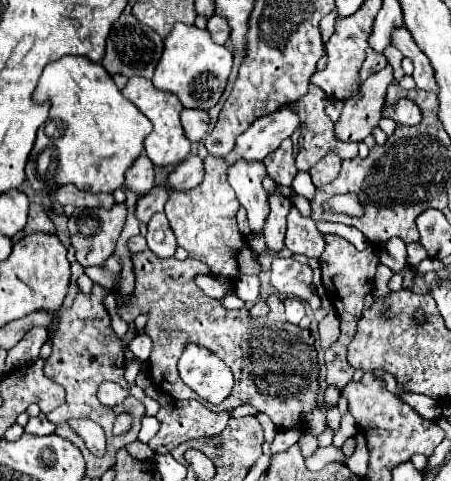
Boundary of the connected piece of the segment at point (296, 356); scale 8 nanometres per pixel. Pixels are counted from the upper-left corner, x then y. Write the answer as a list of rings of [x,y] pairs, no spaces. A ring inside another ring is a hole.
[[[150,250],[138,252],[132,256],[134,260],[134,268],[136,268],[136,288],[134,294],[130,298],[130,302],[122,302],[118,304],[116,312],[120,318],[126,321],[131,318],[128,316],[138,316],[138,314],[146,314],[148,316],[148,324],[146,324],[146,334],[152,338],[152,358],[150,362],[150,376],[152,382],[158,390],[168,392],[172,398],[198,398],[194,390],[190,390],[178,376],[178,360],[184,352],[184,348],[188,344],[200,344],[204,348],[208,348],[210,352],[214,352],[216,356],[220,356],[232,370],[234,374],[234,390],[232,394],[222,402],[222,404],[208,404],[206,400],[202,400],[202,404],[208,410],[214,412],[224,412],[224,410],[234,410],[240,404],[250,404],[254,406],[258,412],[264,412],[270,416],[270,420],[276,424],[278,430],[300,430],[306,414],[312,412],[312,408],[318,408],[318,358],[316,358],[316,350],[314,350],[314,338],[310,332],[302,330],[300,326],[294,326],[290,322],[284,320],[284,304],[280,302],[278,296],[270,296],[268,302],[268,316],[264,318],[250,318],[248,310],[224,310],[220,300],[208,298],[196,284],[194,284],[194,276],[196,274],[208,274],[208,266],[186,258],[186,260],[176,260],[176,258],[168,258],[162,260],[158,256],[154,256]]]

